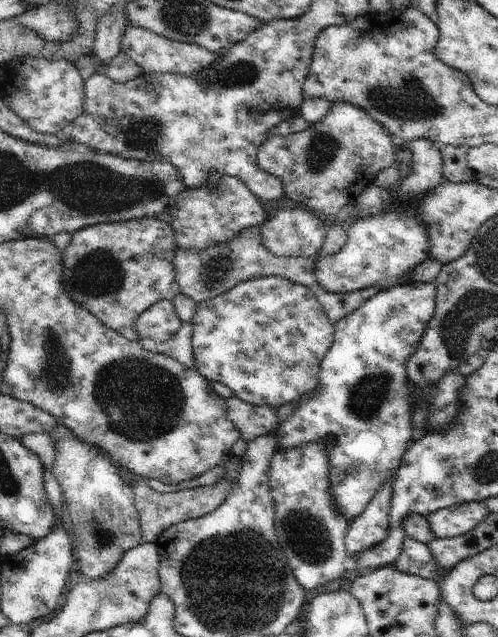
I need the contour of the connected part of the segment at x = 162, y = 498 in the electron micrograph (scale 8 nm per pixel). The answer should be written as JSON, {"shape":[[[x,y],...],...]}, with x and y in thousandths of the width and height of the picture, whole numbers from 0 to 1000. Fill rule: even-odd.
{"shape":[[[464,716],[464,722],[452,733],[456,744],[428,765],[402,765],[392,768],[373,768],[355,774],[323,774],[303,768],[295,760],[281,760],[269,766],[269,794],[279,804],[279,818],[283,823],[285,852],[305,852],[317,848],[317,843],[347,823],[392,815],[412,807],[432,802],[442,794],[458,774],[468,768],[468,760],[484,741],[484,719]]]}

